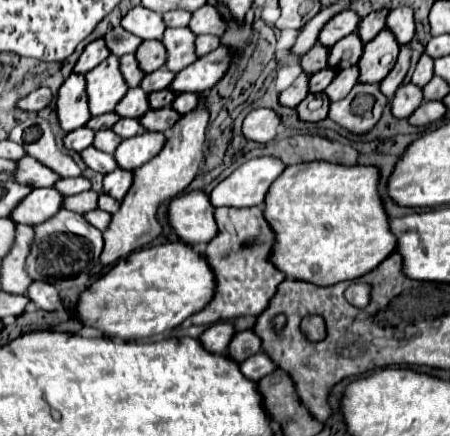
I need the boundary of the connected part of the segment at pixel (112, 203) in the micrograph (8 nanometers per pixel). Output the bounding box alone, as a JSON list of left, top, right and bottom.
[98,193,120,213]

